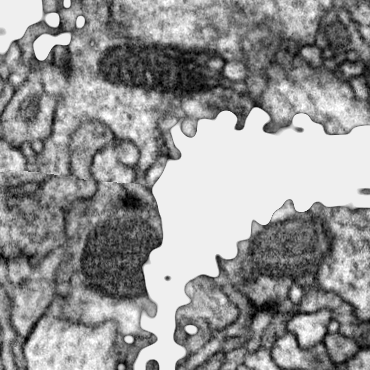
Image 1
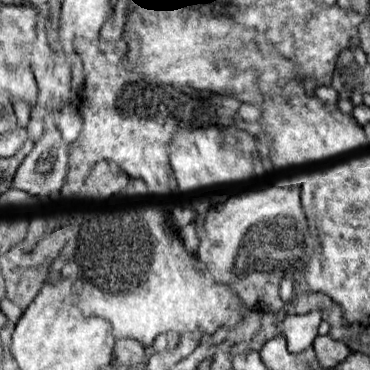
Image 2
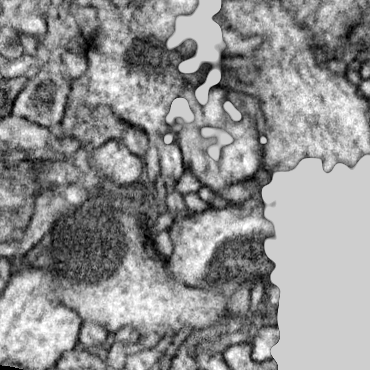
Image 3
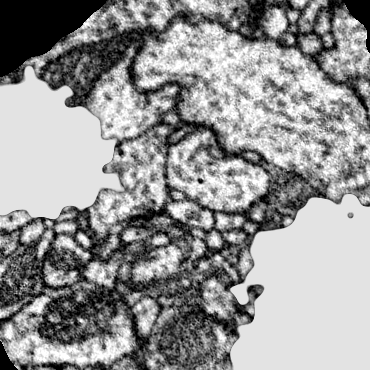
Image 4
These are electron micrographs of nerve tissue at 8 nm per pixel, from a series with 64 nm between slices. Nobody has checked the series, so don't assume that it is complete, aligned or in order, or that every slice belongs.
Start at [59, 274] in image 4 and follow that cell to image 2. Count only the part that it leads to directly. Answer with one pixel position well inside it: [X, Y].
[43, 172]

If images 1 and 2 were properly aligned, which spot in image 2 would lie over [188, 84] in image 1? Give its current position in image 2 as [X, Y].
[202, 121]

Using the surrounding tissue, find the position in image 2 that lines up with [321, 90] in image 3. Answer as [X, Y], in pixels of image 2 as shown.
[314, 120]

